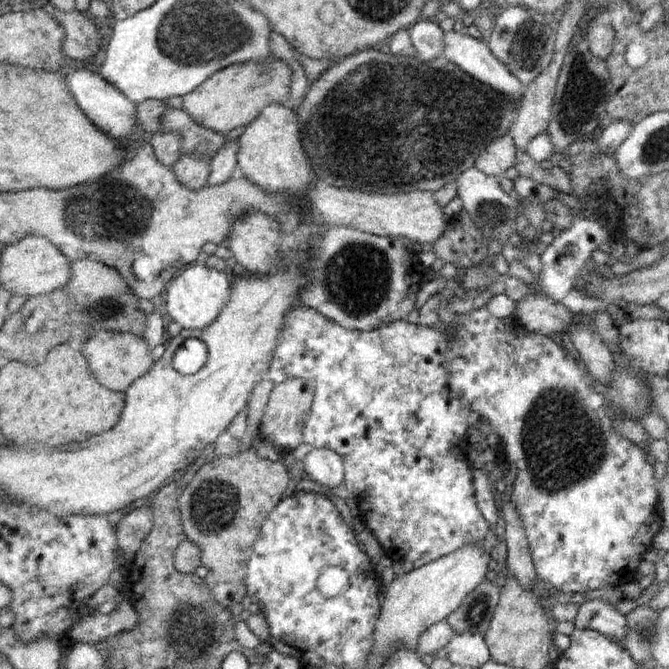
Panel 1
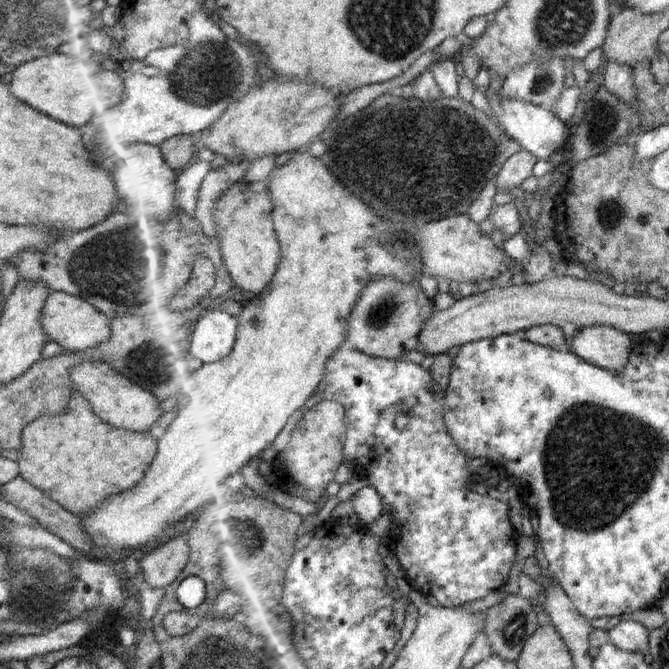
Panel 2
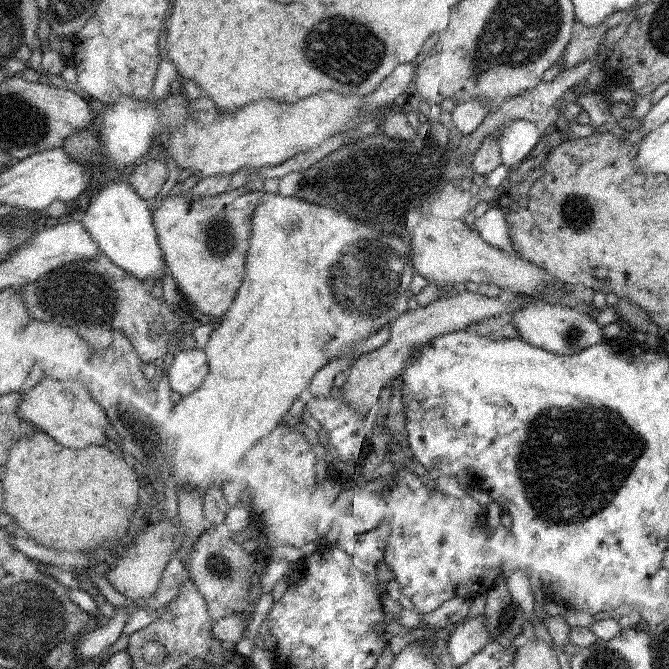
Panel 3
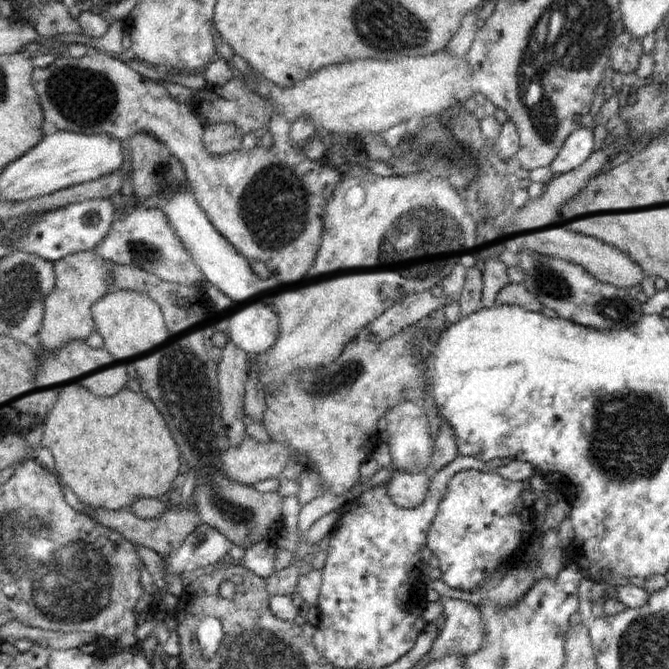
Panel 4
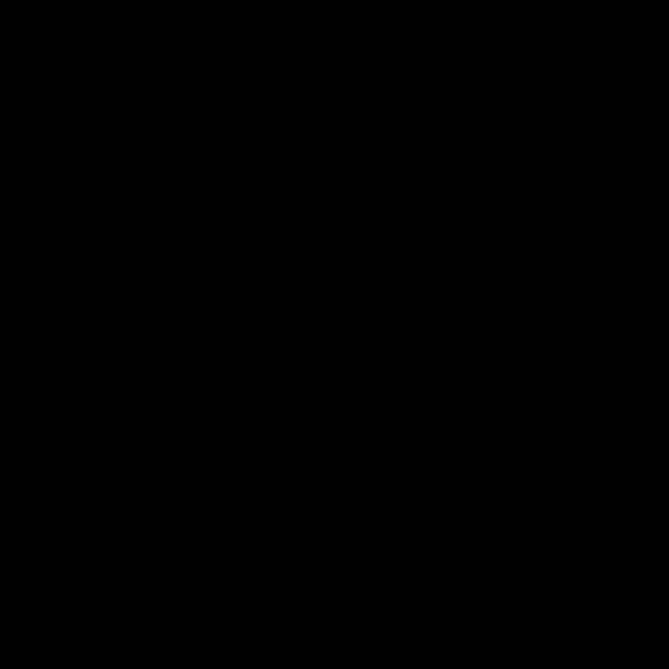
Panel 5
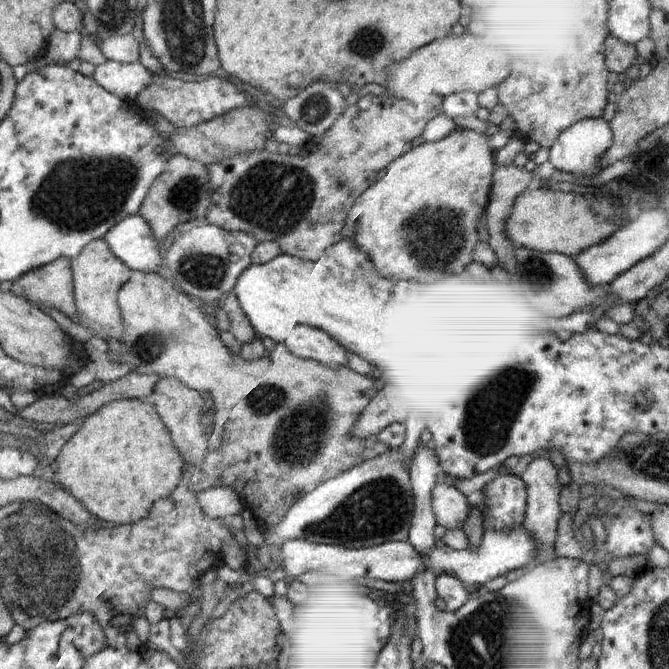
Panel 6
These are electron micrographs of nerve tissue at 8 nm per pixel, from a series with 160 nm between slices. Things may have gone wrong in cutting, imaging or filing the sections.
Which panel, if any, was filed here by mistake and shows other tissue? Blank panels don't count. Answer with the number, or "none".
none

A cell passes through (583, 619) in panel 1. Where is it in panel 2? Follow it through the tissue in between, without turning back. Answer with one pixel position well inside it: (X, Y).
(630, 636)

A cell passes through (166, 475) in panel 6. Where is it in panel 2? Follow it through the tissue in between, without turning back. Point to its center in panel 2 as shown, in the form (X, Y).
(79, 460)

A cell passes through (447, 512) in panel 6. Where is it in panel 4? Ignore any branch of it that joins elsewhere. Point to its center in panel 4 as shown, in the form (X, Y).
(410, 491)

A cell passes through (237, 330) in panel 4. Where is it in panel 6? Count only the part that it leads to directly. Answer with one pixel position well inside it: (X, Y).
(309, 343)

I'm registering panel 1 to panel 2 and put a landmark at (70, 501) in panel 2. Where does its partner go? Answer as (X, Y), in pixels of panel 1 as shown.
(45, 449)

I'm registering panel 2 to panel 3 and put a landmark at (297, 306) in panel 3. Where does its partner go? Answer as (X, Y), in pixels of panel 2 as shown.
(336, 278)

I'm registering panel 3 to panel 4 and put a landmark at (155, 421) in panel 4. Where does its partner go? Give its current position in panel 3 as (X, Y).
(119, 469)

